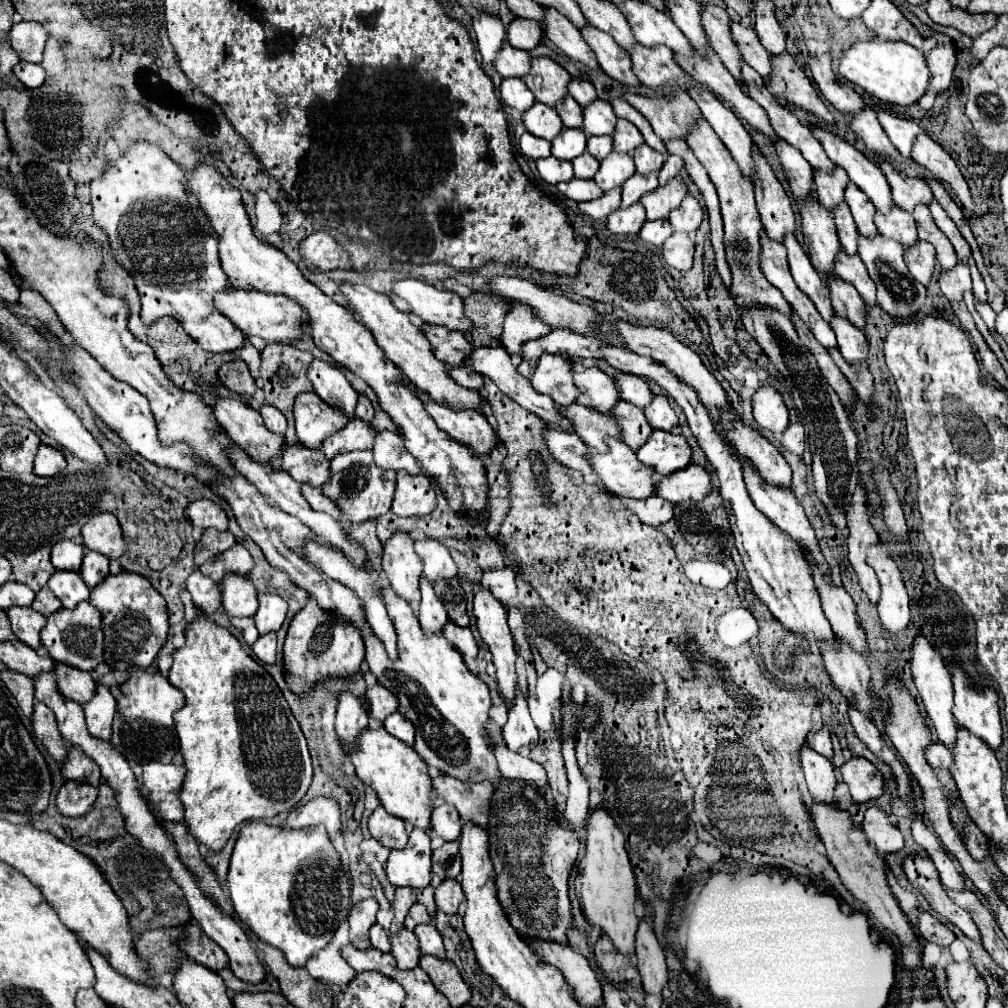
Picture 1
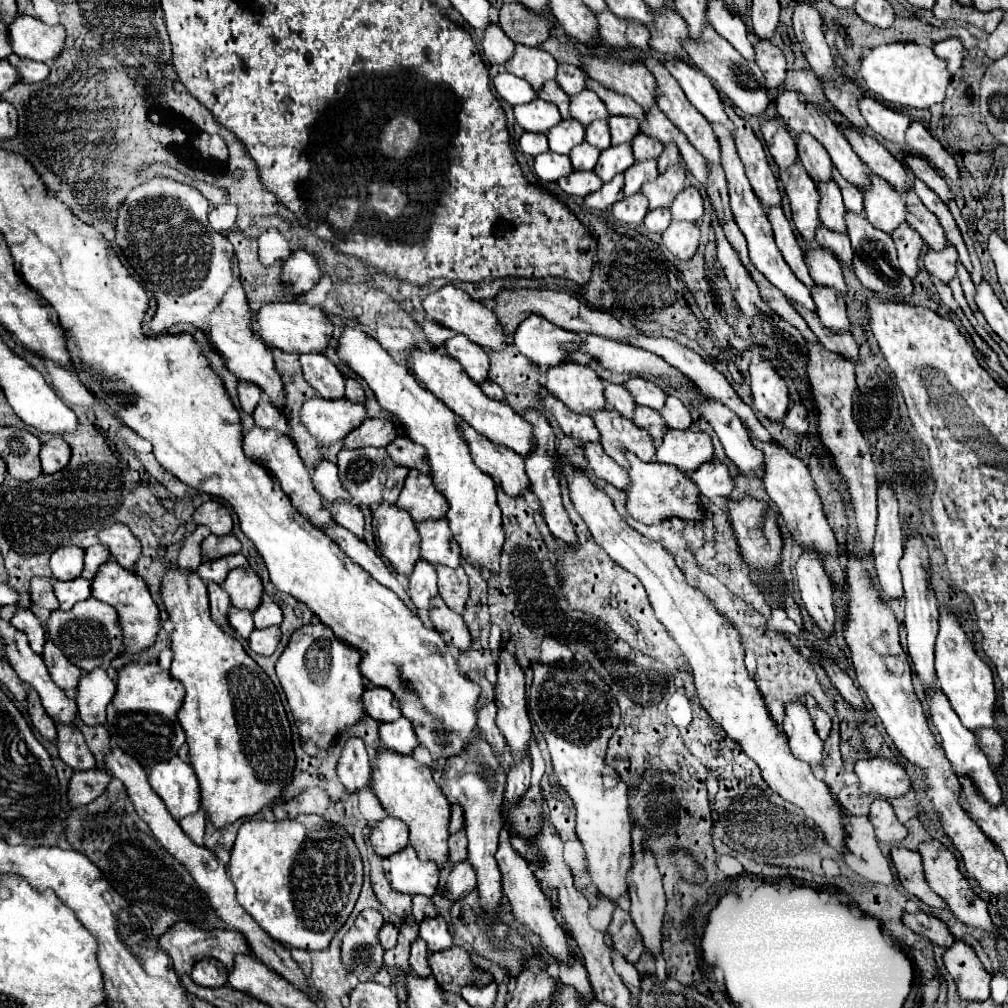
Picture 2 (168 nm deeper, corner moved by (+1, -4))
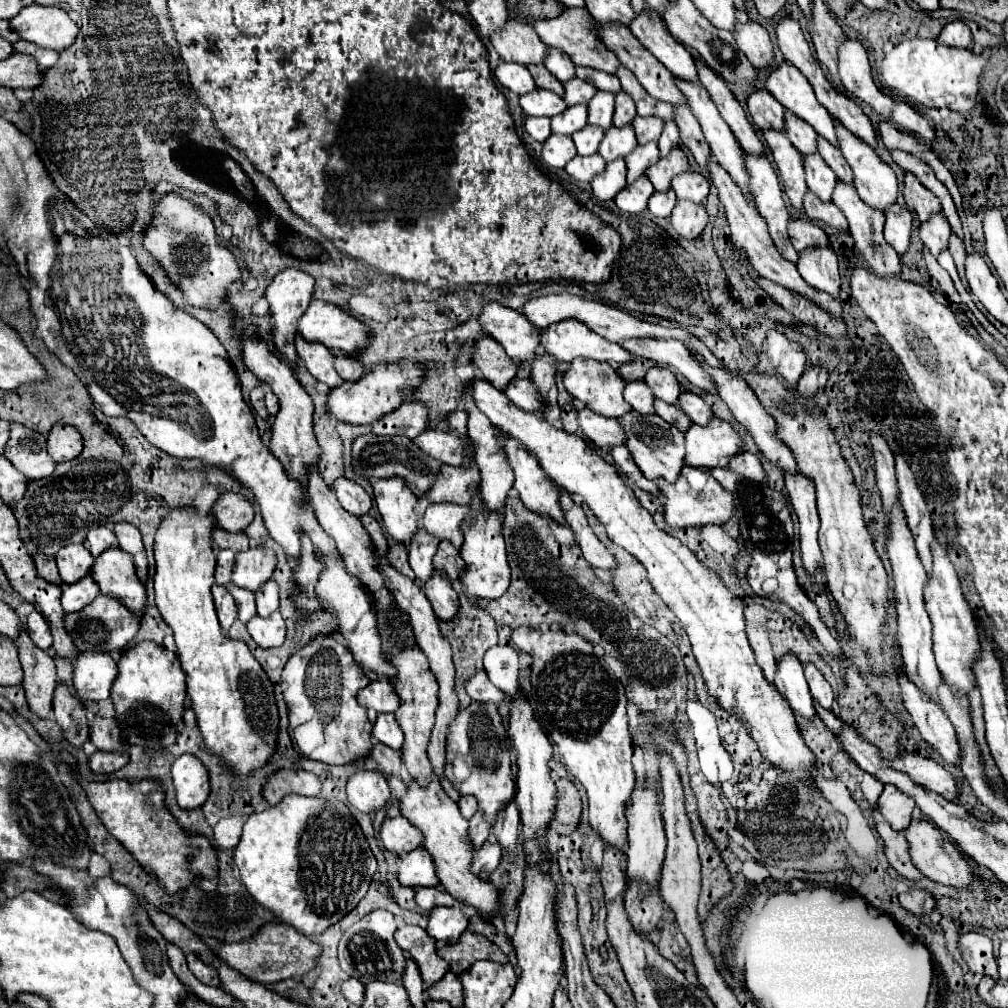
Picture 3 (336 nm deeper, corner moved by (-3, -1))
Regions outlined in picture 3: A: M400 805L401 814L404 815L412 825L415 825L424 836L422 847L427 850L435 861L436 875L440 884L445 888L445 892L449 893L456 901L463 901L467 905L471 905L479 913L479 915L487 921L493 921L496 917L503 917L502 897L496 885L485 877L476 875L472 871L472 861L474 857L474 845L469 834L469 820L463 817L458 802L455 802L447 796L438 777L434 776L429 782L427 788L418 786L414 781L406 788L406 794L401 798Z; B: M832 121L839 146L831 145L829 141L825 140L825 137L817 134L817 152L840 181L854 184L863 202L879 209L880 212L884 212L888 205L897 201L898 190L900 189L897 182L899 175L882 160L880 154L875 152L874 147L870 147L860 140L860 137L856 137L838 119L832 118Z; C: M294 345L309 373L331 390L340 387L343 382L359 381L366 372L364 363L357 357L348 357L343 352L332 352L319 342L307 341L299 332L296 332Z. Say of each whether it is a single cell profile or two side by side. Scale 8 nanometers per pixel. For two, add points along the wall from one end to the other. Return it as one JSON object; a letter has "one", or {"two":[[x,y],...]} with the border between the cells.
{"A":"one","B":{"two":[[839,146],[852,173],[852,182]]},"C":{"two":[[335,352],[333,354],[334,369],[344,381]]}}

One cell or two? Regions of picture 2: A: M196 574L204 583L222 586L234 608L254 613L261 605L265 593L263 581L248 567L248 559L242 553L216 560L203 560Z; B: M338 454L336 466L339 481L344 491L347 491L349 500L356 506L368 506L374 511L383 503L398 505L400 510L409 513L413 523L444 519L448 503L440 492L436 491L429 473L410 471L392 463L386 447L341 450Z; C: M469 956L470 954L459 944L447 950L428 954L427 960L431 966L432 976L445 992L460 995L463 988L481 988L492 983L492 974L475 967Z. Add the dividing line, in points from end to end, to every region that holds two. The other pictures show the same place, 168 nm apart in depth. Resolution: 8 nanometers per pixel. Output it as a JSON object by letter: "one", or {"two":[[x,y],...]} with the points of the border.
{"A":{"two":[[247,567],[236,567],[219,584]]},"B":{"two":[[410,471],[405,477],[396,504]]},"C":"one"}

